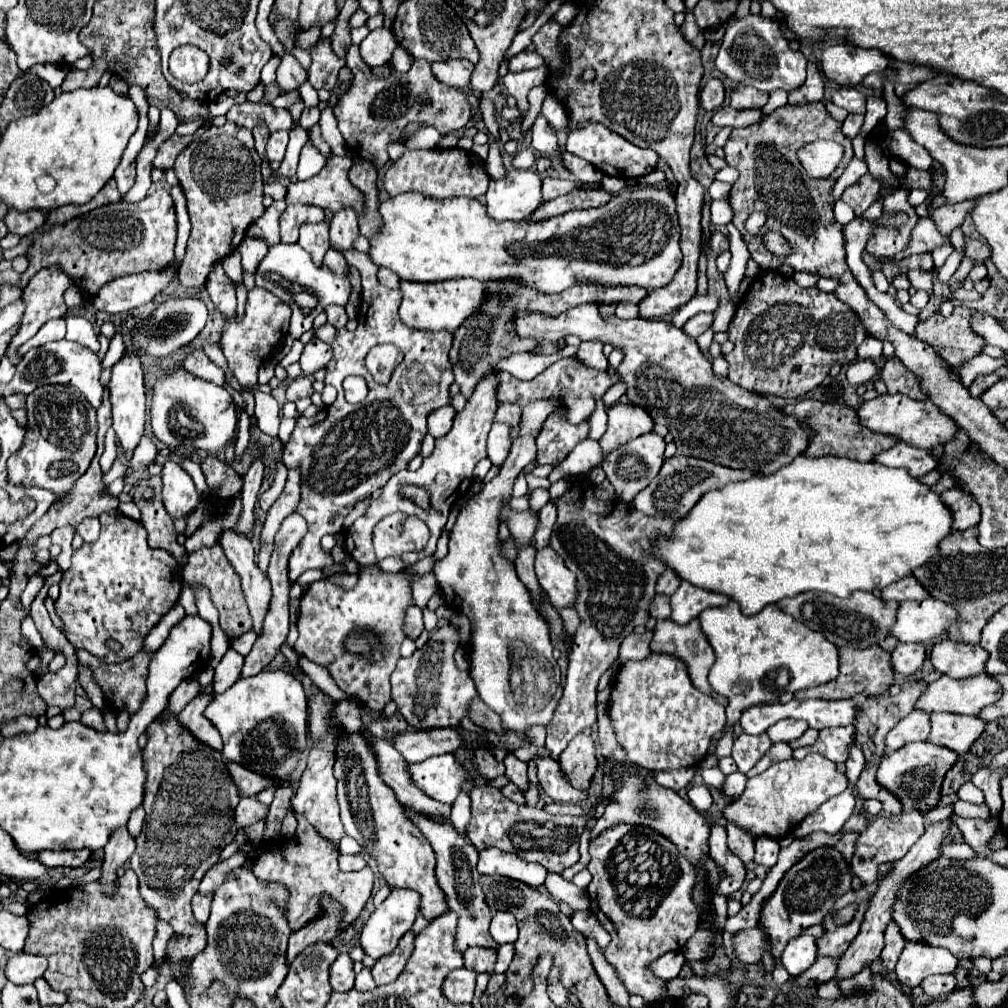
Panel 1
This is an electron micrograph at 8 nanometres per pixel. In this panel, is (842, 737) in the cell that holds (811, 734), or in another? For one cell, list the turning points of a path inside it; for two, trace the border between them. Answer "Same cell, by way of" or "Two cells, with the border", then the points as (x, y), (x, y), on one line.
Two cells, with the border (793, 749), (814, 745), (816, 743), (816, 740), (818, 739), (819, 731)

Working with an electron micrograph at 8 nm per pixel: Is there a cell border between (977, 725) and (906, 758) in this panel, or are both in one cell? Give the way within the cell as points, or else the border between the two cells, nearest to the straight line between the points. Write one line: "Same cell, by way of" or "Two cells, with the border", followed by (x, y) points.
Two cells, with the border (926, 741), (931, 742), (936, 746), (943, 746), (944, 748), (949, 748), (950, 750), (956, 752), (957, 755), (959, 755)

